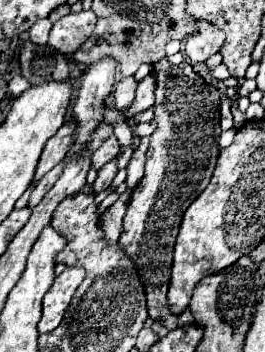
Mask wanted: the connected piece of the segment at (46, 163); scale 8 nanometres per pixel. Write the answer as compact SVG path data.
M73 121L71 123L65 123L61 127L61 131L57 131L57 135L53 139L49 139L49 143L45 145L45 151L39 159L39 165L37 165L37 171L35 171L35 177L33 177L33 185L39 183L39 179L51 171L55 165L59 165L63 159L65 159L65 151L69 149L69 143L73 141Z

